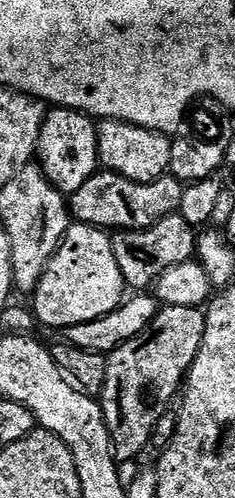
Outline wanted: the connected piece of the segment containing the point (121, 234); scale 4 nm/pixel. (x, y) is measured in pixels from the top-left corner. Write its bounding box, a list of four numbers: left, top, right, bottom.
[110,213,197,291]

